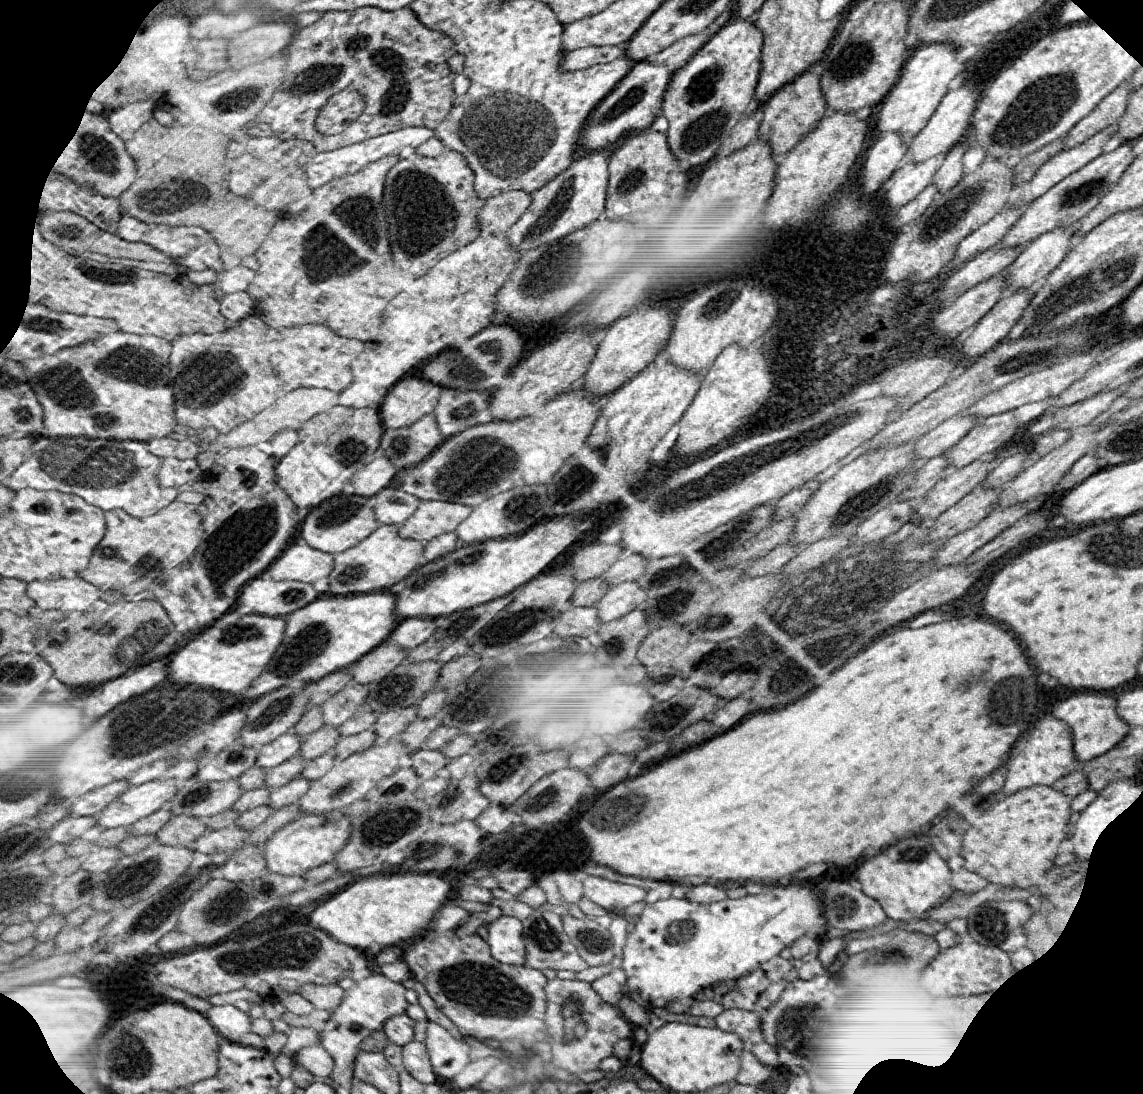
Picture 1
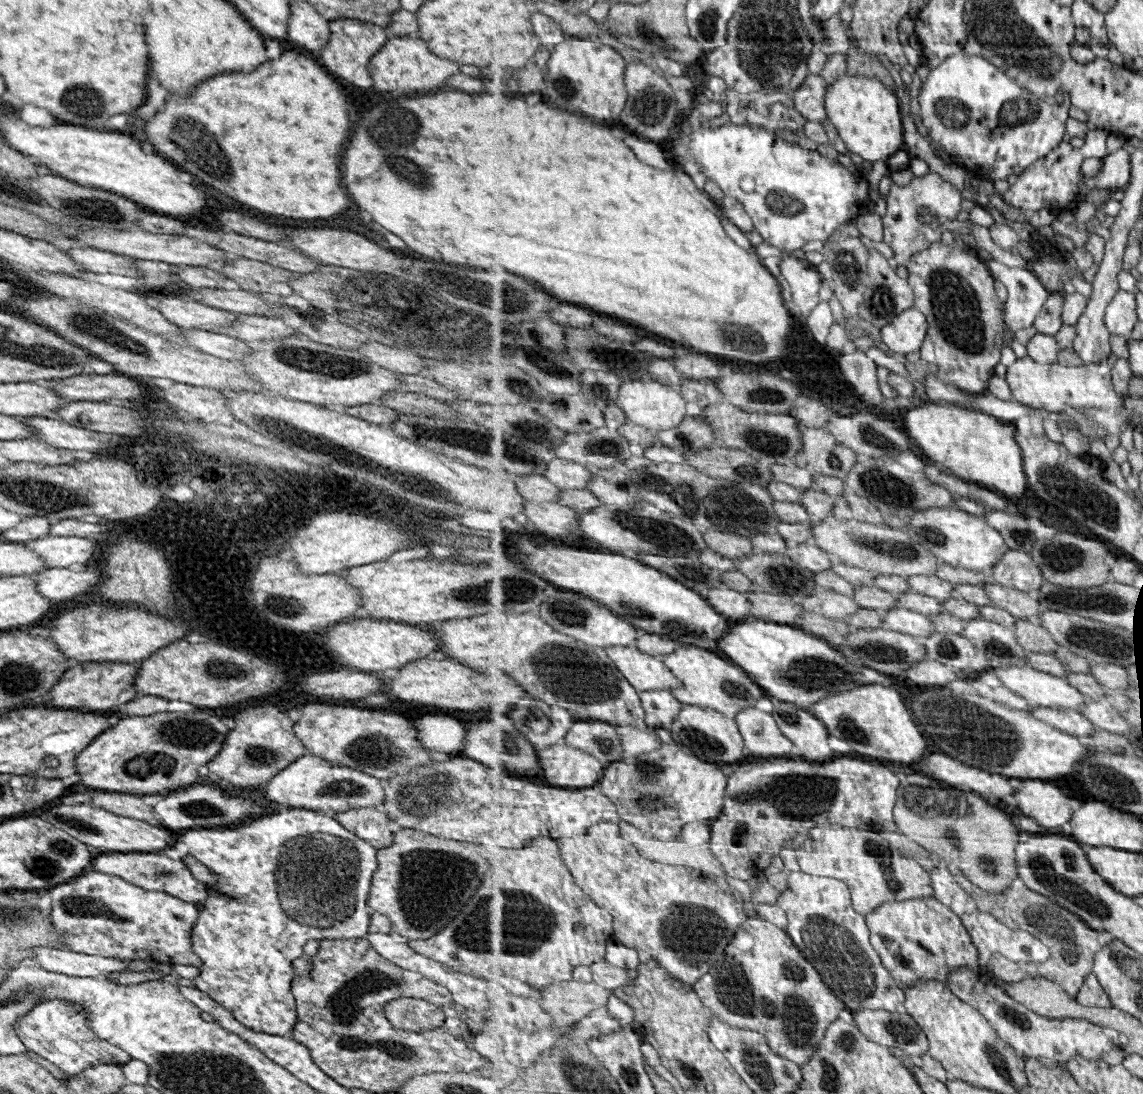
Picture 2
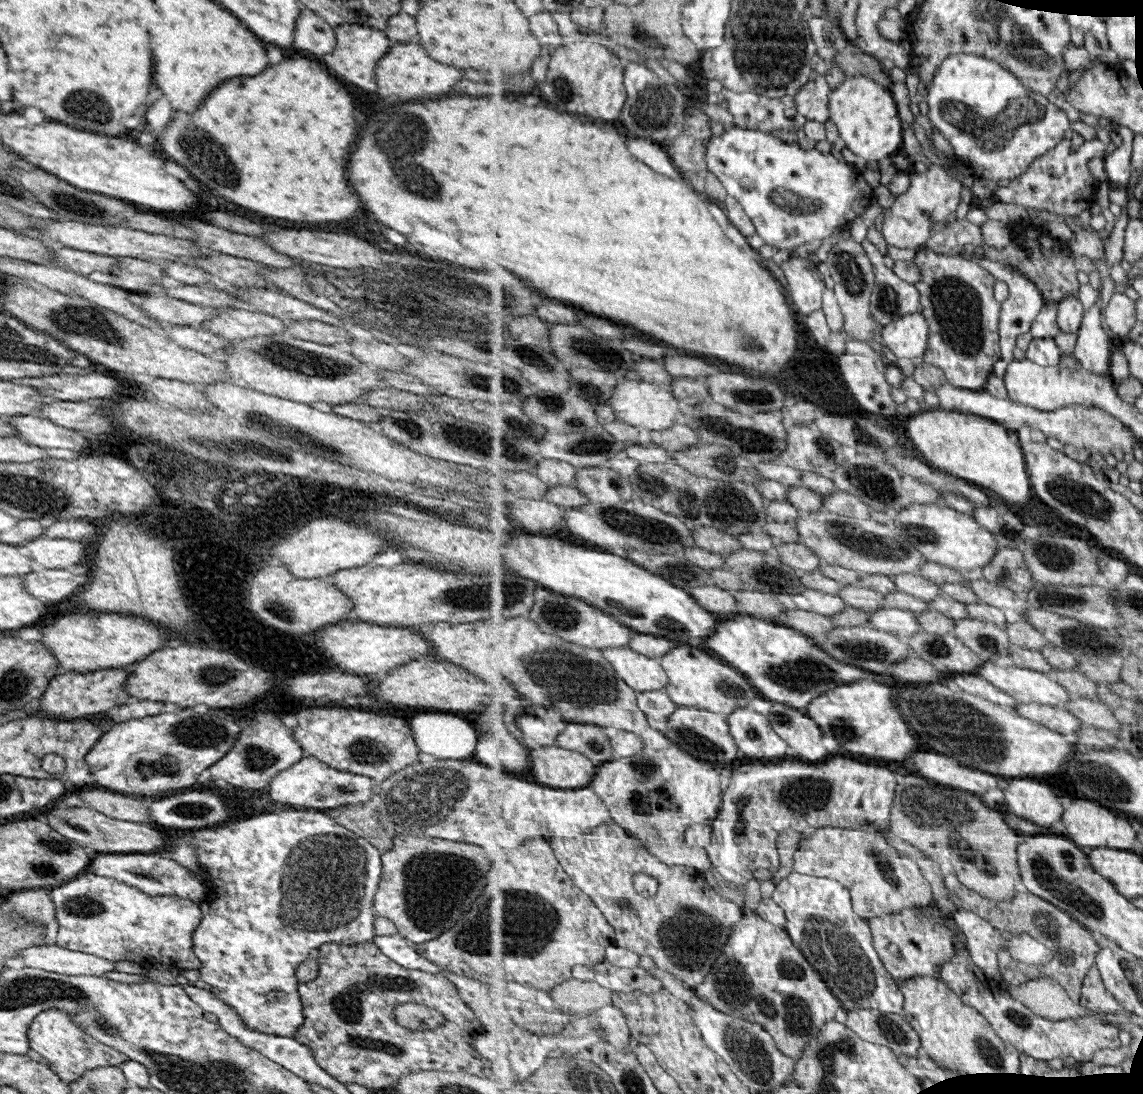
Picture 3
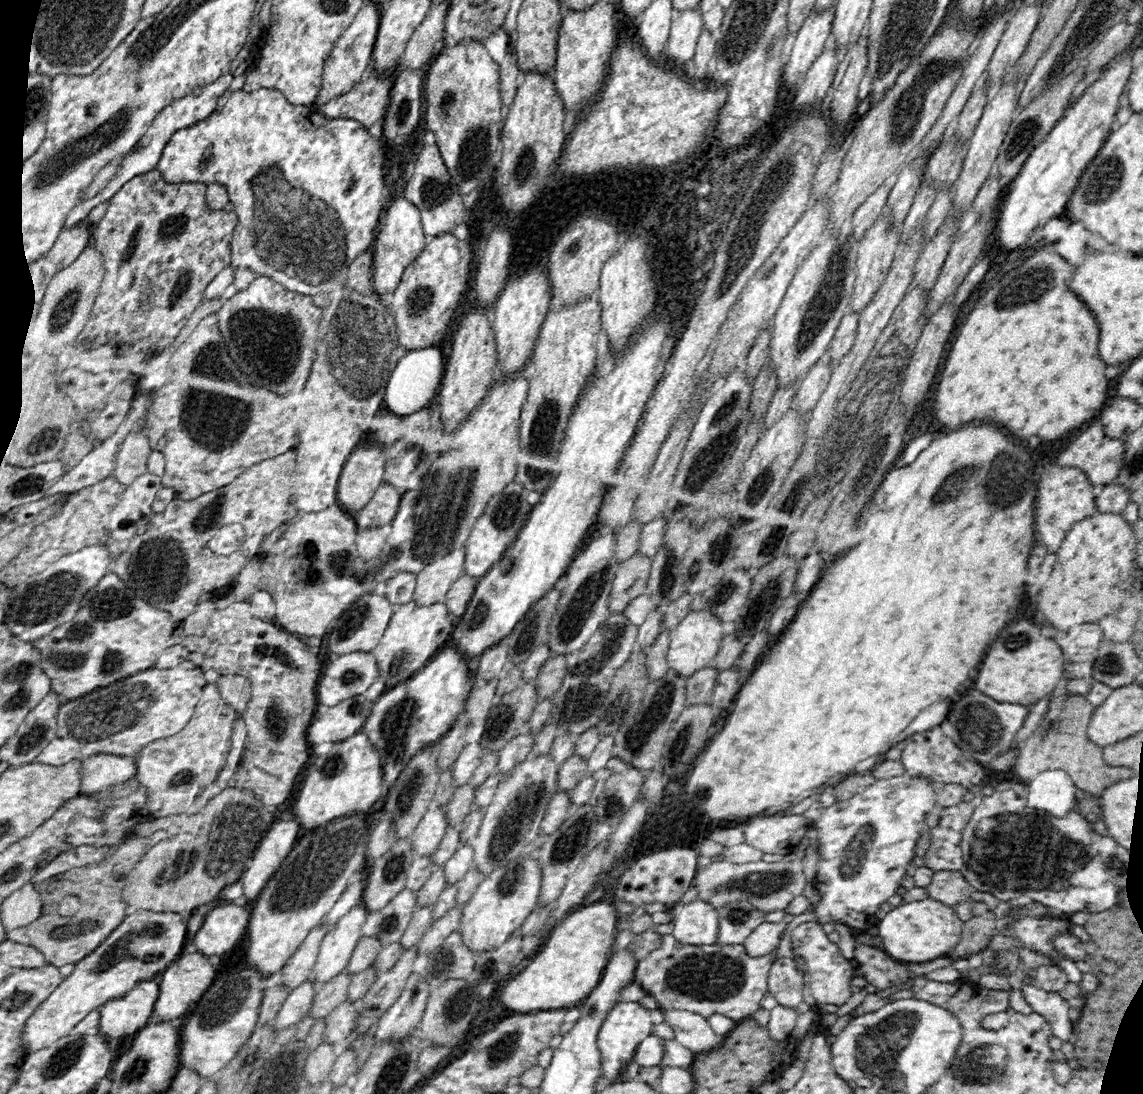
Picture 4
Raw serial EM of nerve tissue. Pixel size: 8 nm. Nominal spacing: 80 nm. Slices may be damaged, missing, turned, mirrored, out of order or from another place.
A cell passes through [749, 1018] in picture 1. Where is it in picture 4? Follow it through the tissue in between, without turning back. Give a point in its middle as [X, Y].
[948, 889]

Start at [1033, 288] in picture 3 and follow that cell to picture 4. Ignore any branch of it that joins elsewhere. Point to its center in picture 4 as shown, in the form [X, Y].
[692, 1032]

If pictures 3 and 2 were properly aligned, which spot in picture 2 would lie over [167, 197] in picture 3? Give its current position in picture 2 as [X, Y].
[167, 197]

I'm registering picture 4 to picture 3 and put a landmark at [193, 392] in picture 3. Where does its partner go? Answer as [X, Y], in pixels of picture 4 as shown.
[809, 214]

